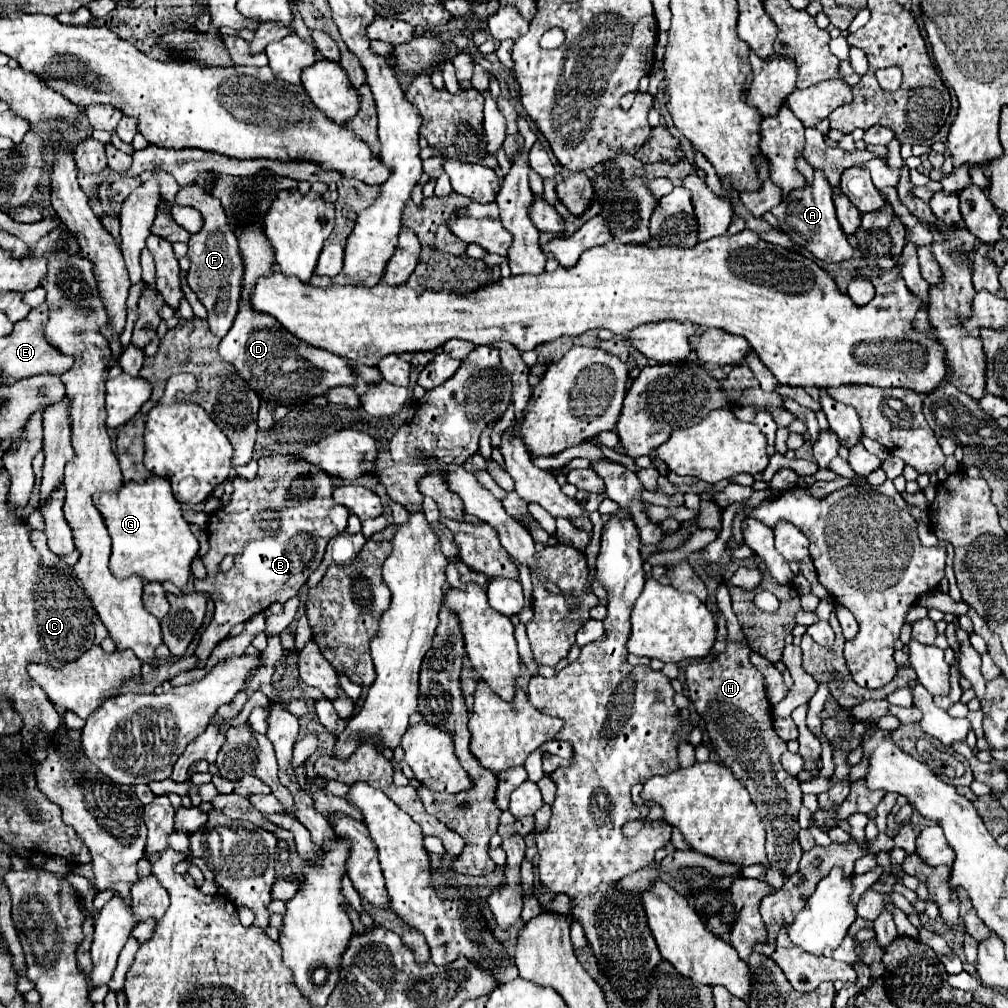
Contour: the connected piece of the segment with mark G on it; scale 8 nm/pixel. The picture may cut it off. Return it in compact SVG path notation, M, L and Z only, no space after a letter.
M149 476L145 482L123 482L123 486L117 492L99 492L93 496L95 508L101 512L105 526L109 530L113 552L111 552L111 572L117 578L127 576L141 576L145 582L173 582L177 588L183 588L191 576L191 562L197 556L199 542L193 536L189 522L183 518L181 504L173 498L171 484L165 480L165 476Z

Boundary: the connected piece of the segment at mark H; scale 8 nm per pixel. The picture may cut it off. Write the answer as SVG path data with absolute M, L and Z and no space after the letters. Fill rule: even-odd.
M723 582L717 586L717 606L723 610L723 616L727 620L727 648L723 654L719 654L715 660L703 660L703 662L691 662L685 670L687 686L689 686L689 700L693 702L699 716L705 720L705 728L709 732L711 744L715 752L721 756L721 762L731 768L733 776L743 782L747 792L751 794L757 810L763 816L763 826L767 830L767 858L769 864L779 868L769 870L769 866L747 866L743 868L743 876L759 878L771 884L775 890L779 890L785 882L785 878L791 878L801 860L801 846L797 842L799 822L797 814L801 808L801 788L797 778L785 774L781 766L781 754L787 752L787 742L777 736L773 730L773 716L771 716L771 704L765 694L763 676L751 666L749 662L749 646L741 644L741 624L737 616L731 610L731 598L729 590Z

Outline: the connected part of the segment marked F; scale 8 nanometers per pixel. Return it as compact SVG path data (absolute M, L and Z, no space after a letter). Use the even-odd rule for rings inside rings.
M189 186L189 188L181 188L175 202L179 206L193 206L195 210L201 212L203 216L203 228L199 234L193 234L189 238L189 260L191 260L191 268L187 274L187 282L189 288L197 294L197 298L201 300L201 304L207 308L207 322L209 328L215 336L223 338L231 324L233 318L237 314L237 306L239 306L239 294L241 294L241 278L243 278L243 260L239 254L239 246L237 246L237 238L233 234L233 230L229 228L225 210L219 202L219 198L211 196L205 188L199 186Z

